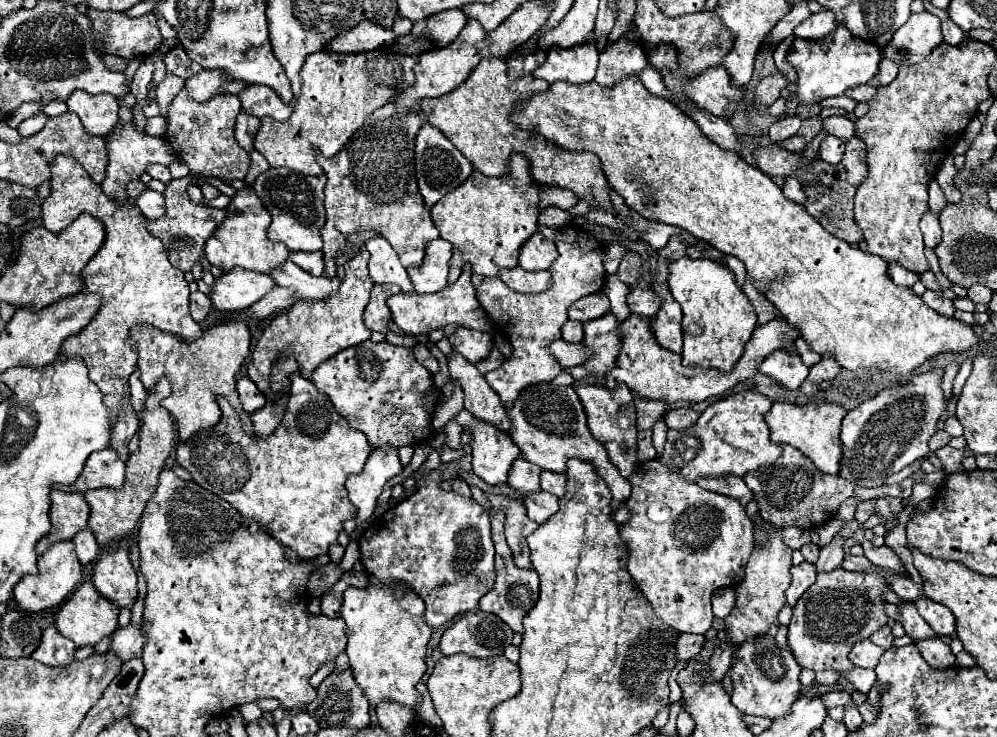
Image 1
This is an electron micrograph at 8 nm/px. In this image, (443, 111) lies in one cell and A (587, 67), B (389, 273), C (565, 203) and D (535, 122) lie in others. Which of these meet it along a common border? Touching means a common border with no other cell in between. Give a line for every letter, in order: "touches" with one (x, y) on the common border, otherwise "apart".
A: touches (541, 78)
B: apart
C: touches (566, 188)
D: touches (553, 142)

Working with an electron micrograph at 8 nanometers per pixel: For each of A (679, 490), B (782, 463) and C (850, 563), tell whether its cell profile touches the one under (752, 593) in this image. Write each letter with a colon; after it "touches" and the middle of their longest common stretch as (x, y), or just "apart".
A: touches (745, 566)
B: touches (768, 522)
C: apart

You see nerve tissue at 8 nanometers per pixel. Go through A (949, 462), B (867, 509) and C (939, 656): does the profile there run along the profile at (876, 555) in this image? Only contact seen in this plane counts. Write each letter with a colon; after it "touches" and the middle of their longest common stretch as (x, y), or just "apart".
A: apart
B: apart
C: apart

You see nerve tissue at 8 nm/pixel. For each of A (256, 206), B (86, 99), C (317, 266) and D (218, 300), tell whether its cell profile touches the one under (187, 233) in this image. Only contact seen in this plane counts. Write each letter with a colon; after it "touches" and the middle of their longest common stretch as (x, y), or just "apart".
A: touches (216, 230)
B: apart
C: apart
D: apart

